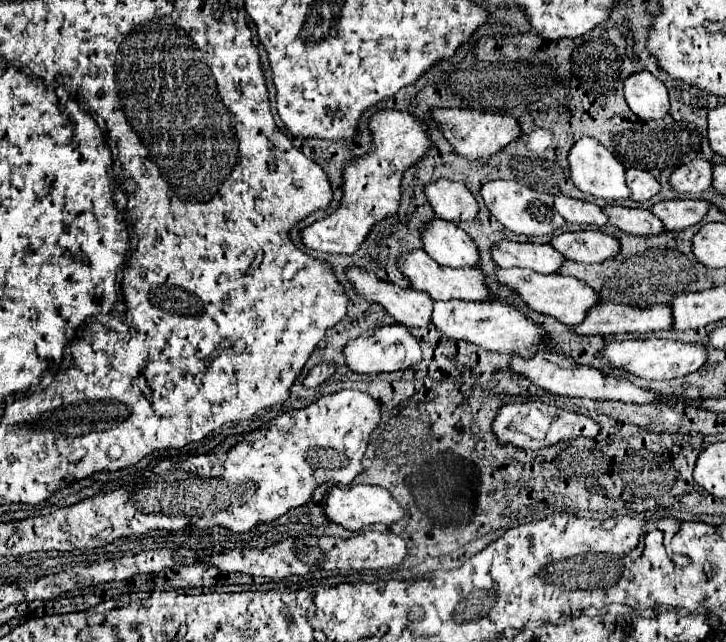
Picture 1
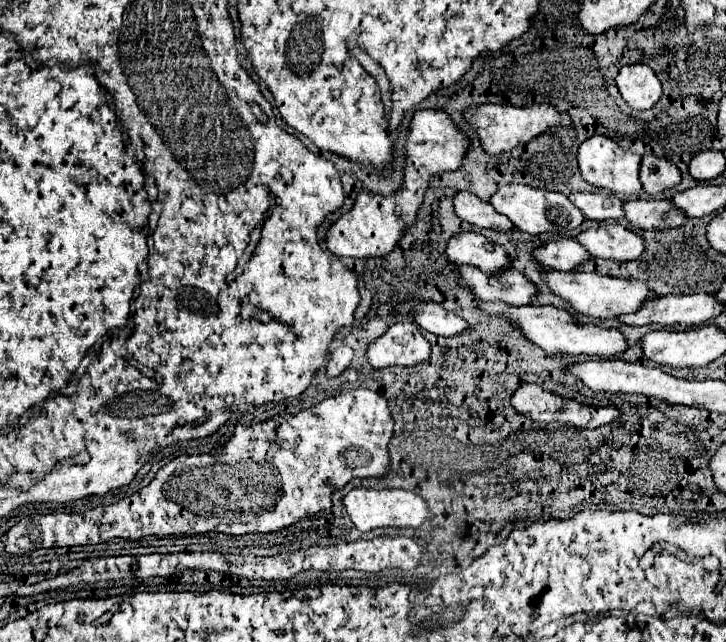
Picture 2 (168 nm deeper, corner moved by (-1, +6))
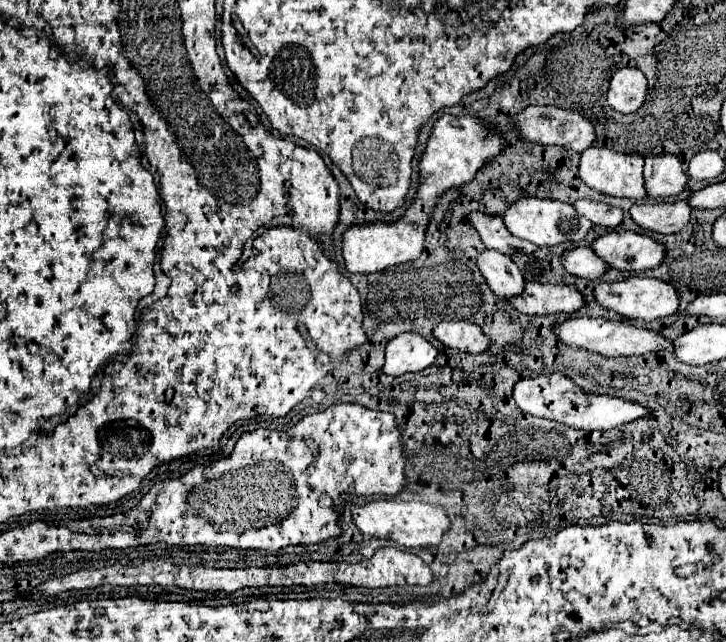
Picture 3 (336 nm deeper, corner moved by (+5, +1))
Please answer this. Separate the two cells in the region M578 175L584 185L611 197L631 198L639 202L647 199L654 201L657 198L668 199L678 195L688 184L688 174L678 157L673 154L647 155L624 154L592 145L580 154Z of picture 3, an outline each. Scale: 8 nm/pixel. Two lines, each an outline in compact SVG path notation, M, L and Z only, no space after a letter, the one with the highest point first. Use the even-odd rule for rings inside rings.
M592 145L580 154L578 175L584 185L611 197L631 198L639 202L648 199L644 182L644 157L639 154L624 154Z
M673 154L644 157L643 175L649 201L678 195L689 180L681 160Z

